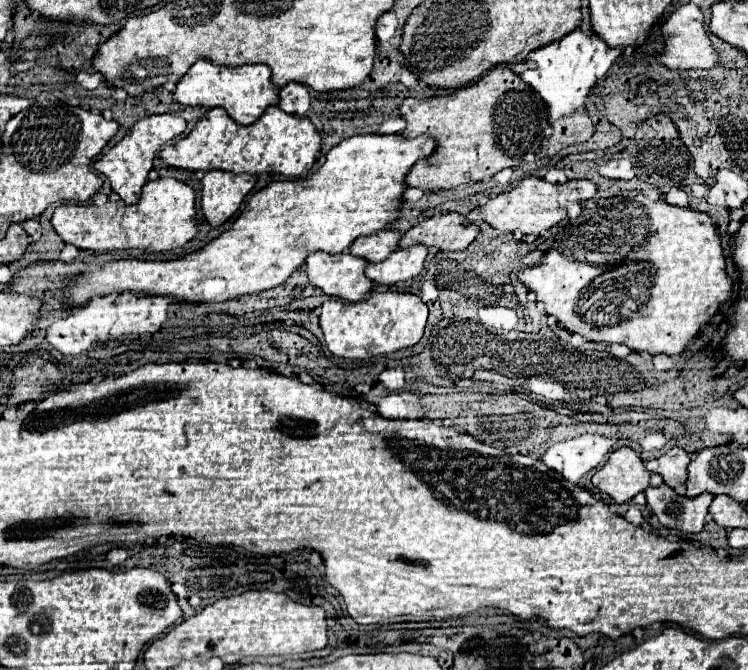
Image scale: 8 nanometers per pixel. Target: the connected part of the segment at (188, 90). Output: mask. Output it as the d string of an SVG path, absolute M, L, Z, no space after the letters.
M200 59L190 71L176 83L172 93L174 101L182 105L204 105L204 107L222 107L228 115L240 123L250 125L254 123L266 107L278 103L278 87L270 81L270 69L266 65L238 65L226 67L212 63L208 59Z

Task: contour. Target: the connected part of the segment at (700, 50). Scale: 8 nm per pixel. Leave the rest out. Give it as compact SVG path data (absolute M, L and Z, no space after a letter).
M694 3L680 5L662 25L664 35L664 53L662 63L668 69L712 69L720 63L720 55L716 51L716 45L710 41L708 31L704 31L704 15L702 9Z

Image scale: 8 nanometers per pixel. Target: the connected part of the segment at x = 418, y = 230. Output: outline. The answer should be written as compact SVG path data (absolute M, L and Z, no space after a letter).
M444 213L422 219L416 227L406 231L400 239L400 247L412 247L416 243L424 243L428 247L462 251L466 249L480 229L472 223L466 223L458 213Z

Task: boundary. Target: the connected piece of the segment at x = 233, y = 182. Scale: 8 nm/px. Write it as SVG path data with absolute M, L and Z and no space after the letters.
M206 171L202 179L202 213L212 227L228 221L254 187L256 177L228 171Z

